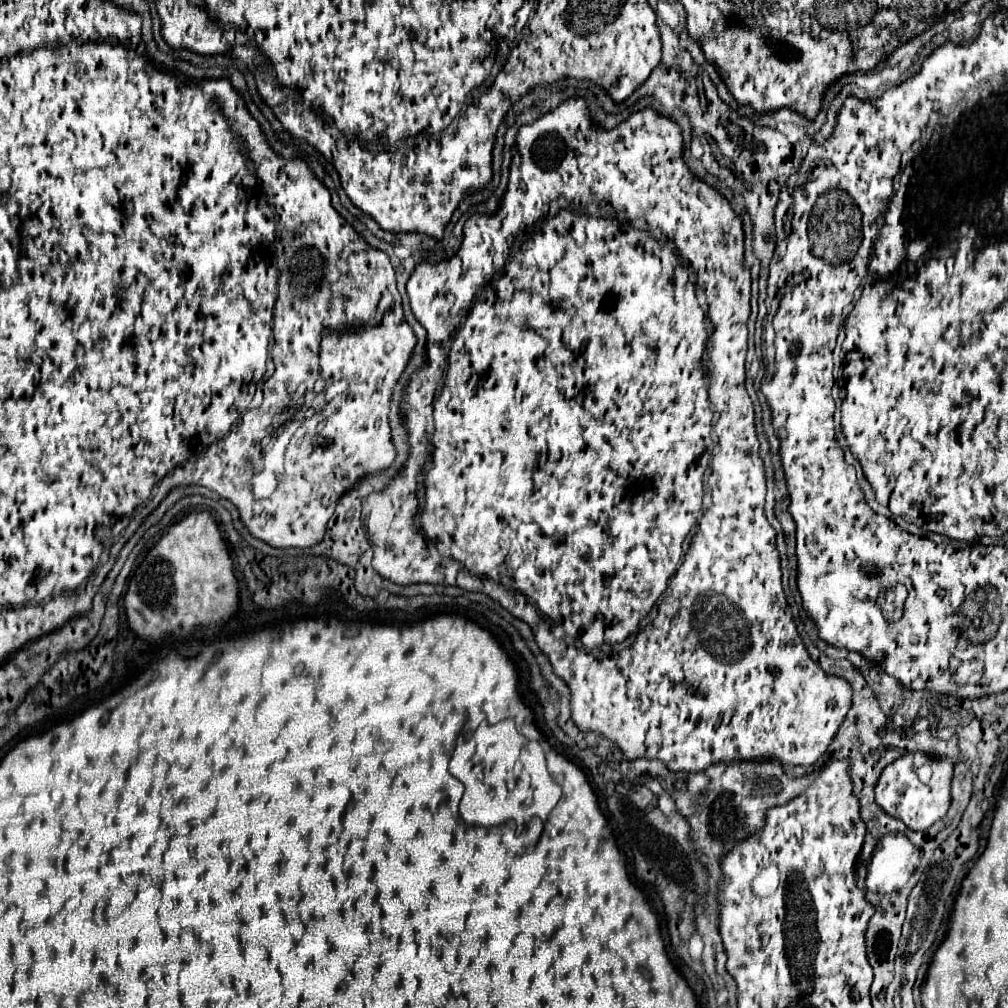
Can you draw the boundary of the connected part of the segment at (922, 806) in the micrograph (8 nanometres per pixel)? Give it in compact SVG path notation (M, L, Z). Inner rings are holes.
M909 752L903 754L901 758L897 758L895 762L891 762L883 772L881 778L875 786L875 802L893 818L905 822L909 828L913 830L925 830L931 824L935 824L937 820L941 820L949 806L951 806L951 782L953 782L953 762L951 760L943 760L943 758L935 758L931 754L925 752ZM931 762L933 768L933 776L929 782L921 782L917 778L917 770Z

